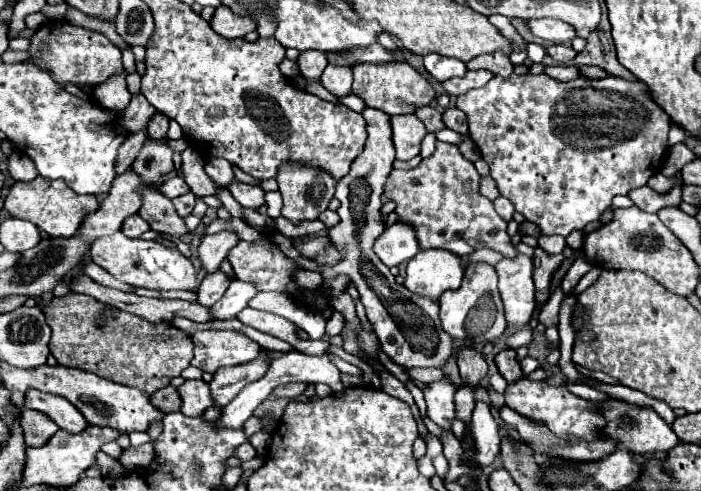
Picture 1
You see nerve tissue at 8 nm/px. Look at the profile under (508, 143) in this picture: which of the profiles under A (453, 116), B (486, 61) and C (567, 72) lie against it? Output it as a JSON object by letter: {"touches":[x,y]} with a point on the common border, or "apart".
{"A":{"touches":[466,117]},"B":{"touches":[504,76]},"C":{"touches":[560,80]}}

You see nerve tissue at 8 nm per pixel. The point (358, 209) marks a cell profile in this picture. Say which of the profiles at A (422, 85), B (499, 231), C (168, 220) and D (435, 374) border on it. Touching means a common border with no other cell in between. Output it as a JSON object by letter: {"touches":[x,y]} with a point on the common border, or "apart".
{"A":{"touches":[378,109]},"B":{"touches":[384,185]},"C":"apart","D":{"touches":[422,367]}}

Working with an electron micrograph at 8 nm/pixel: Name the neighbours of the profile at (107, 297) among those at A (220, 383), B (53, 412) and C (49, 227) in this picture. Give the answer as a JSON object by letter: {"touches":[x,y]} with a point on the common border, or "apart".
{"A":"apart","B":"apart","C":"apart"}

